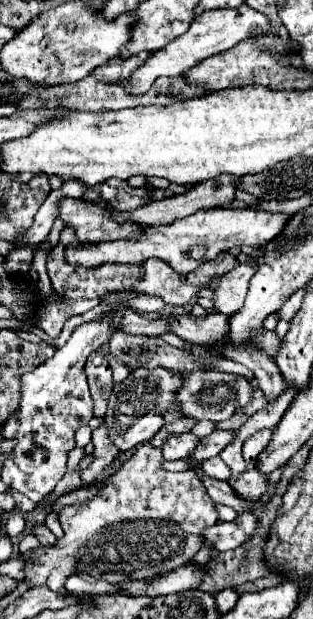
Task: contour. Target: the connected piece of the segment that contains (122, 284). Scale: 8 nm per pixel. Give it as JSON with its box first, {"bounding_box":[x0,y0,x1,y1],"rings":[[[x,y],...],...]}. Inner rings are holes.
{"bounding_box":[46,228,142,298],"rings":[[[64,228],[58,246],[48,253],[46,259],[46,269],[54,292],[58,292],[58,296],[64,298],[100,298],[108,292],[116,292],[116,290],[130,290],[134,288],[140,278],[142,278],[142,266],[138,264],[102,264],[100,268],[74,268],[70,264],[66,264],[64,260],[64,248],[66,244],[80,244],[74,238],[74,230],[72,228]]]}

